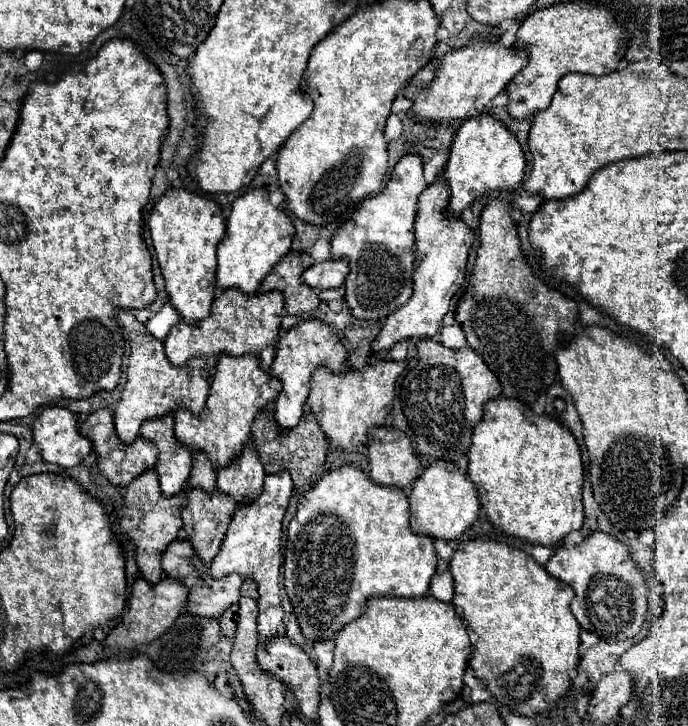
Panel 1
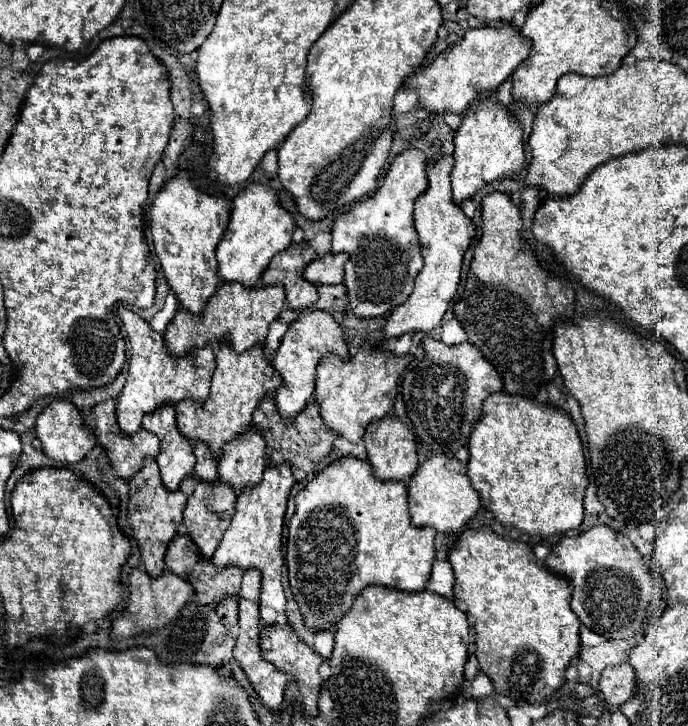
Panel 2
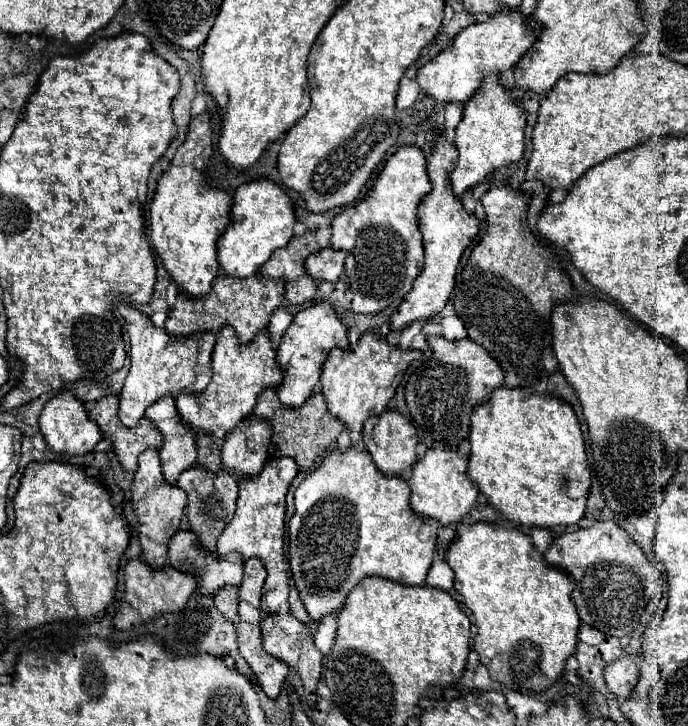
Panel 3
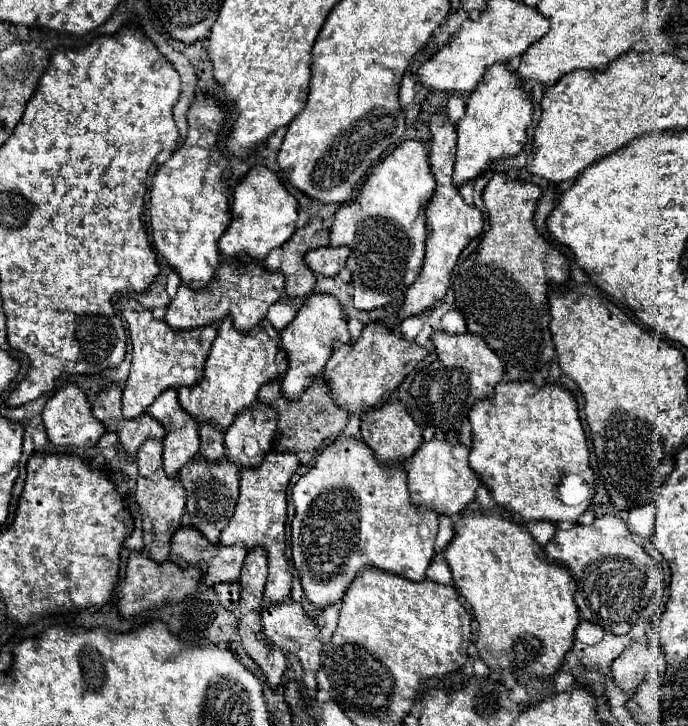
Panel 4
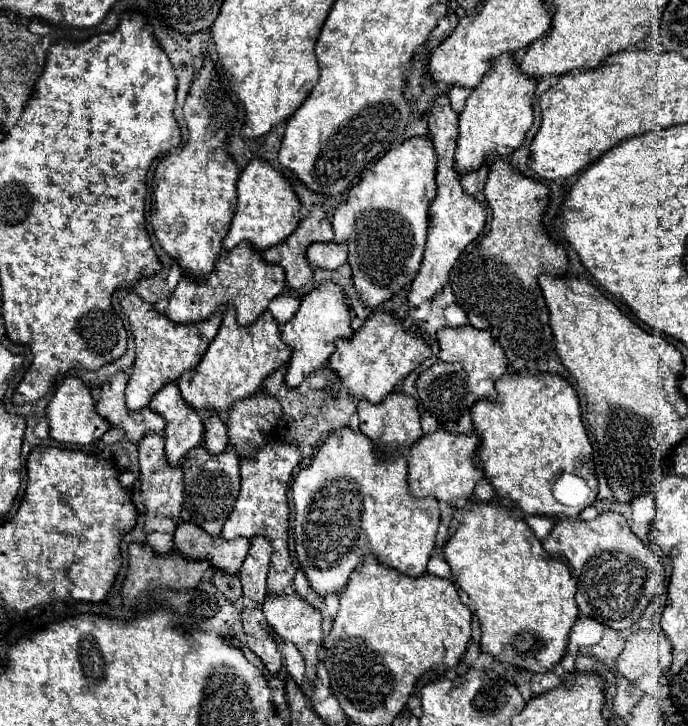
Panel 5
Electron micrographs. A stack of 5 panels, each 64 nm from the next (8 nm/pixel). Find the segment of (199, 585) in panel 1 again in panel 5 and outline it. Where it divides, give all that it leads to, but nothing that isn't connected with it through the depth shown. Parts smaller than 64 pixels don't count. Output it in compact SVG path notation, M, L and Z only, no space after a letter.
M182 522L174 534L174 550L186 558L208 558L212 566L224 572L238 572L250 548L250 540L236 536L224 540L222 536L210 536L194 522Z

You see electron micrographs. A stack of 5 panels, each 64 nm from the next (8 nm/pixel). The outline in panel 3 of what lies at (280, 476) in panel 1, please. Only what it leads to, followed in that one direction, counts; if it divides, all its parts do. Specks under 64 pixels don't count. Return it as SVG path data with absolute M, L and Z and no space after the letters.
M270 458L260 476L244 476L240 480L240 496L236 514L224 532L218 538L218 556L226 556L228 552L240 552L244 560L260 558L268 578L264 582L262 594L262 610L266 614L286 612L288 610L288 568L284 560L284 514L286 514L286 492L292 478L298 474L298 466L292 458Z

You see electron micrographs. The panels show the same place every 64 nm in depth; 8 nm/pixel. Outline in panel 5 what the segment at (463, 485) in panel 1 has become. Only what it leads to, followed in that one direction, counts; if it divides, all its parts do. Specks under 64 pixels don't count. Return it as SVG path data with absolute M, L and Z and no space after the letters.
M436 430L432 434L424 434L418 442L414 442L408 450L408 482L410 492L416 498L436 496L436 500L444 500L450 506L458 506L466 502L476 482L484 476L482 468L476 462L476 450L480 446L480 436L472 430L468 434L450 434L446 430Z

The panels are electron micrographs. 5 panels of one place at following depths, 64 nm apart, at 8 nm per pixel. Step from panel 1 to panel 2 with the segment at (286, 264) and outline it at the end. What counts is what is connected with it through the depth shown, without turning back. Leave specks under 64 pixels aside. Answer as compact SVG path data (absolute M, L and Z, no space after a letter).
M292 242L284 252L276 254L262 274L262 284L282 284L286 302L292 310L306 310L318 300L318 288L304 280L304 268L316 258L313 248L302 242Z

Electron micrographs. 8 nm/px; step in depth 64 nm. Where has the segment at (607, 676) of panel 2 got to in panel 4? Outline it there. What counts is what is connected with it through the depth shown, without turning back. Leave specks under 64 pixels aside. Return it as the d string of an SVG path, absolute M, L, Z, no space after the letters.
M646 640L634 642L612 662L612 678L622 690L634 692L638 684L646 678L648 666L660 670L660 674L666 670L662 644Z

